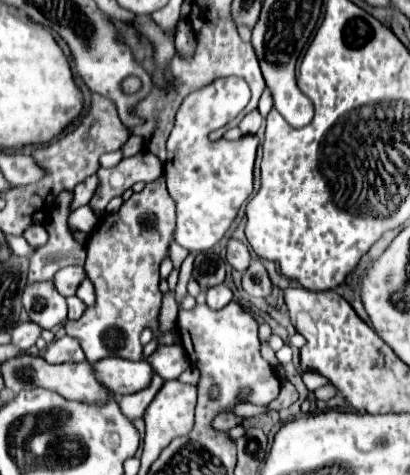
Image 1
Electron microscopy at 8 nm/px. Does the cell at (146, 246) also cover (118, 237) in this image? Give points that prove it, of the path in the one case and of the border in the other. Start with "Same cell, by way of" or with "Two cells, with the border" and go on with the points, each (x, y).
Same cell, by way of (133, 241)

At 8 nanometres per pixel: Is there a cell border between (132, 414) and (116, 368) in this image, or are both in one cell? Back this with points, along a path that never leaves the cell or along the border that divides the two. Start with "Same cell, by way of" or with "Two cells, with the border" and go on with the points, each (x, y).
Two cells, with the border (118, 398), (125, 395), (135, 394), (148, 388), (148, 386), (150, 386), (150, 384), (153, 382), (153, 373)

